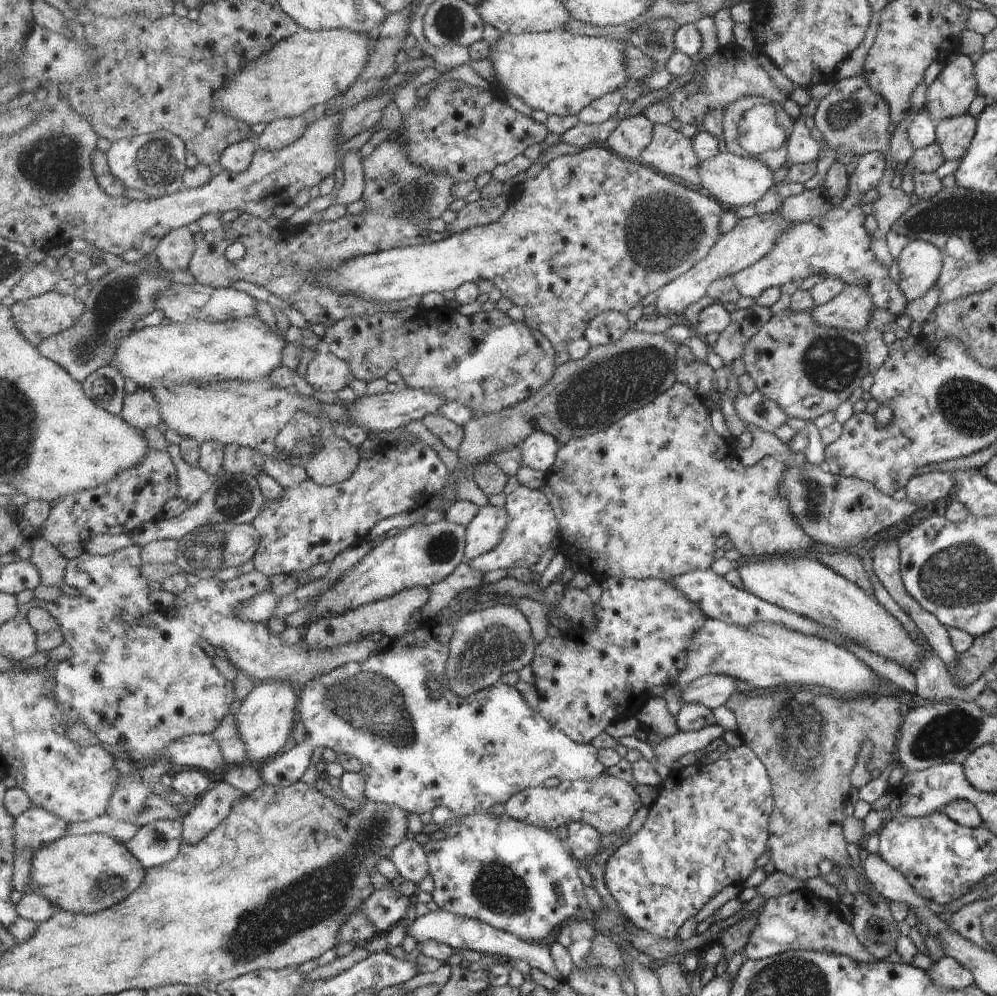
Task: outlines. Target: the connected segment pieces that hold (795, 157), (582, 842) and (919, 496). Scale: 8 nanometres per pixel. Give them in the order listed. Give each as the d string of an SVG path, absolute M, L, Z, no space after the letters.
M802 117L797 118L792 127L792 132L785 142L787 162L799 164L799 162L815 160L821 146L820 139L809 132Z
M574 822L568 826L568 846L579 860L588 861L595 853L601 853L603 835L586 822Z
M937 470L909 477L904 488L910 502L937 502L952 494L953 480L951 472Z

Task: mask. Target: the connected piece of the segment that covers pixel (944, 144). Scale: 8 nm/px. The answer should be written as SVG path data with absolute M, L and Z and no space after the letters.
M965 113L956 117L934 121L935 143L943 160L957 160L968 149L976 129L976 119Z

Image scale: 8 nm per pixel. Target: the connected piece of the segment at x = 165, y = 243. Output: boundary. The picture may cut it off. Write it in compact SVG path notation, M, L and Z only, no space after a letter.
M184 226L179 230L171 230L155 250L158 263L167 272L189 270L191 258L196 251L195 234Z

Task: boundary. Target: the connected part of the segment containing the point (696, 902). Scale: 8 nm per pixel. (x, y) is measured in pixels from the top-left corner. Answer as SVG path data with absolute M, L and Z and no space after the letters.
M743 744L730 748L724 756L717 758L710 764L699 762L695 766L681 767L669 772L668 777L659 786L657 793L657 799L649 805L648 817L641 829L631 837L622 840L617 850L607 859L604 880L620 910L633 924L661 938L671 940L677 938L681 926L689 918L693 918L715 894L721 892L729 884L741 885L745 878L754 871L755 860L766 850L767 824L769 824L769 814L773 810L773 797L763 763L759 762L757 755L750 747Z

